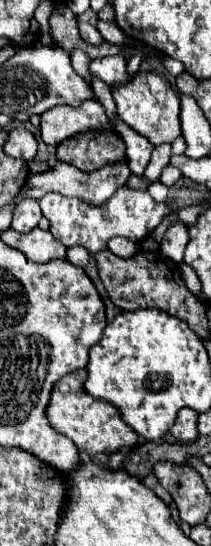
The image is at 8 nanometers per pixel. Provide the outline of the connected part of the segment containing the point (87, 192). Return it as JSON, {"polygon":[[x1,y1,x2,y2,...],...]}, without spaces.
{"polygon":[[57,161,49,171,41,173,41,175,31,175,27,179,27,183,23,185,23,193,21,195,33,195,33,199,41,199,43,195,47,193,59,193,59,195,67,195,67,197,79,197,87,203,93,203,93,205,99,205,99,203,105,203,121,185,127,183,127,179,131,177,131,169,127,165,127,161,121,161,121,163,111,163,111,165,105,165,93,173,83,173,79,169,75,169,73,165,67,165,65,161]]}

